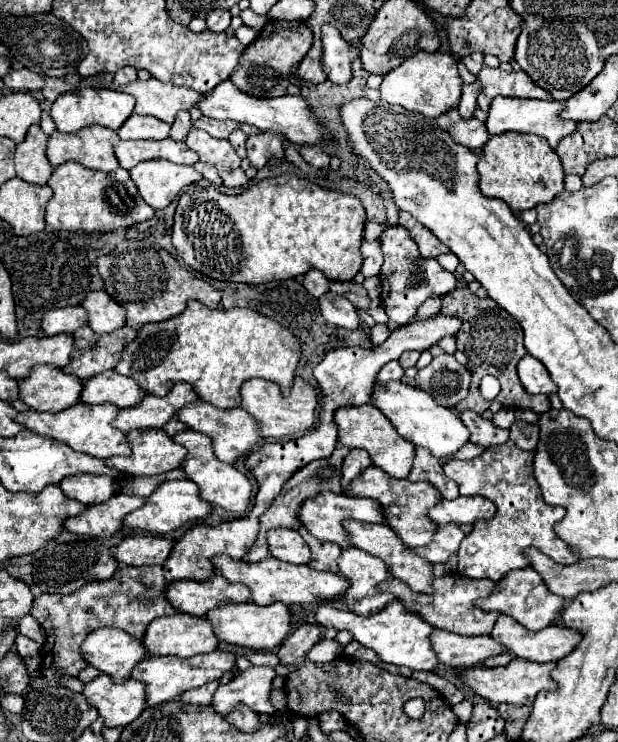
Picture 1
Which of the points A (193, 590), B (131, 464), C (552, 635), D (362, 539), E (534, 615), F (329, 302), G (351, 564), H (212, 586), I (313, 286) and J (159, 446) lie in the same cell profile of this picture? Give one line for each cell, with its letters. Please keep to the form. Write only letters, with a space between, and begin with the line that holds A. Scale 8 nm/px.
A H
B J
C
D
E
F
G
I

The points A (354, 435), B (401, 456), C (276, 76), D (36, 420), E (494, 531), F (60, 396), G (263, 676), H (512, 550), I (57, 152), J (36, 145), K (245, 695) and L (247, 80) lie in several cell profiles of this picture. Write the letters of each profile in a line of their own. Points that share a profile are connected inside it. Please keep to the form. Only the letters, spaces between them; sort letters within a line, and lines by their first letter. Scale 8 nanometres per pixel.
A B
C L
D
E H
F
G K
I
J

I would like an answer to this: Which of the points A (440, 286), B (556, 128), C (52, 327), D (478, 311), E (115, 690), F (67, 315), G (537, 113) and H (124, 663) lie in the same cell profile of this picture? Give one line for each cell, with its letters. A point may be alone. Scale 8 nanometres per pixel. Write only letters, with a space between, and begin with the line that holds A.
A
B G
C F
D
E
H

